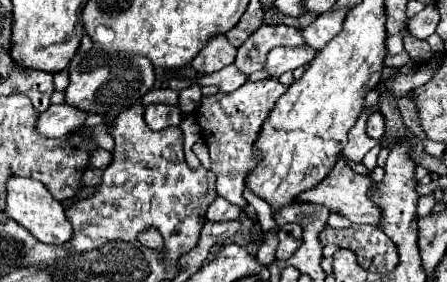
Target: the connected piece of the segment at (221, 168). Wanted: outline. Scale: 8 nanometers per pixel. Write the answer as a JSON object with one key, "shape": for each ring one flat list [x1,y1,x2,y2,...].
{"shape":[[261,79,261,81,247,81,239,89,231,93,217,93,211,97,203,97,197,109,197,121,201,127,201,137,209,147,211,153,211,169,217,175,217,193,225,197,229,203,239,205,241,209,247,207,243,197,245,189,245,173,253,169,253,143,257,141,257,133,269,111,273,109,275,101,287,91,287,85,279,83,277,79]]}

